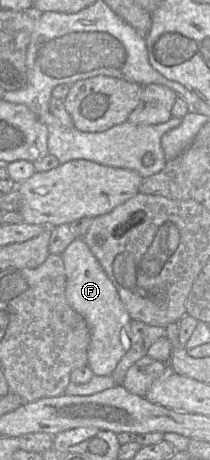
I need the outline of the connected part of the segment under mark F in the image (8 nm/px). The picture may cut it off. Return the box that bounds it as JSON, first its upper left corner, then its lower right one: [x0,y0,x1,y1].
[61,238,131,376]

